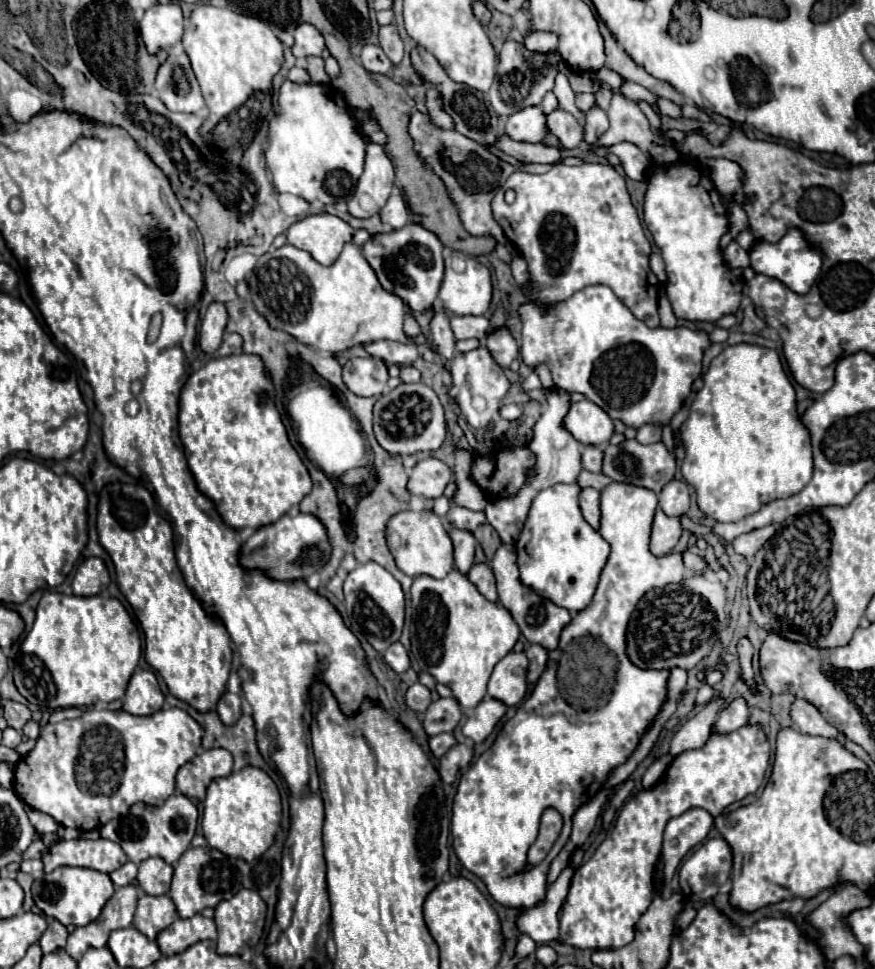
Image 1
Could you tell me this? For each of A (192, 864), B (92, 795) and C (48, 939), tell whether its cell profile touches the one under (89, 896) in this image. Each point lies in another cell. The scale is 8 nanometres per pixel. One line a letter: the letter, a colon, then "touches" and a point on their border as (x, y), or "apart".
A: apart
B: apart
C: touches (59, 922)

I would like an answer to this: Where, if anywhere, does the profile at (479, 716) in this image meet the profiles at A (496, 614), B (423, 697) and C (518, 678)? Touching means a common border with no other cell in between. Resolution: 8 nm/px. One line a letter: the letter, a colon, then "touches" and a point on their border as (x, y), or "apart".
A: touches (478, 703)
B: apart
C: touches (498, 700)

